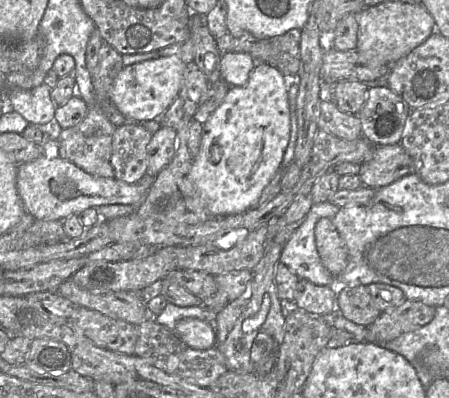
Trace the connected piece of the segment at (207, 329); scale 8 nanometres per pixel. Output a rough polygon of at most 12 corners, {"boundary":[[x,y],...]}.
{"boundary":[[180,320],[173,331],[187,346],[215,346],[213,323]]}

